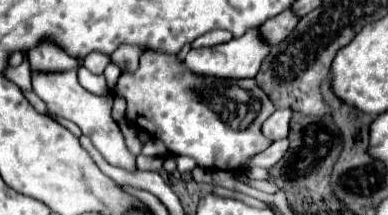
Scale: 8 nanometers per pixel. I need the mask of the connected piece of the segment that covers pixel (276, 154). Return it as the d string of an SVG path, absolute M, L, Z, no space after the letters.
M287 138L285 140L279 140L279 142L273 142L267 150L255 154L255 158L251 158L251 166L247 166L247 168L255 168L255 166L271 168L273 164L277 164L283 158L283 154L287 150L287 144L289 144Z

